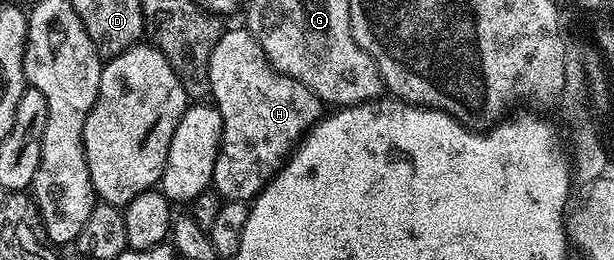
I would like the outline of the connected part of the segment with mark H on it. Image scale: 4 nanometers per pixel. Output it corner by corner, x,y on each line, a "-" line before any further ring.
246,29
224,30
209,57
210,98
218,107
223,122
223,139
211,178
214,190
224,201
247,203
263,190
263,186
278,173
285,160
295,150
303,136
319,122
325,107
321,100
301,81
282,75
271,68
261,45

